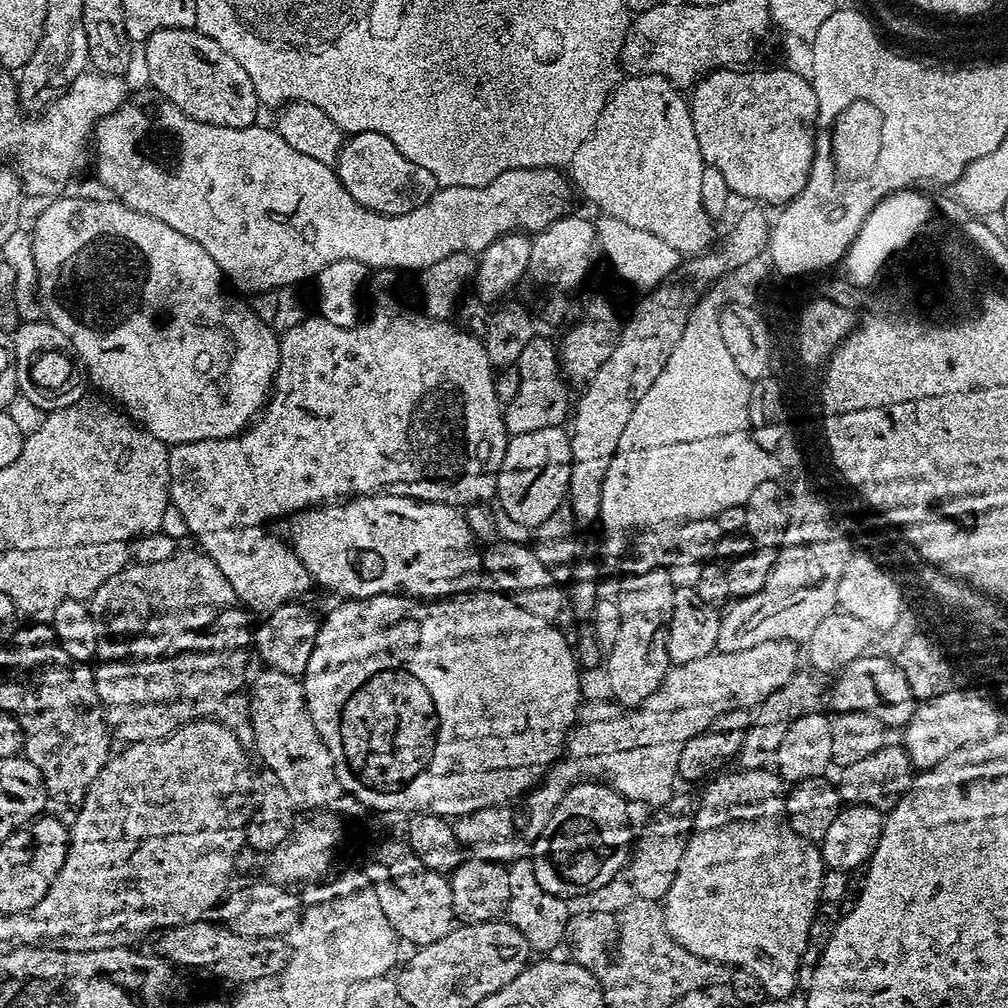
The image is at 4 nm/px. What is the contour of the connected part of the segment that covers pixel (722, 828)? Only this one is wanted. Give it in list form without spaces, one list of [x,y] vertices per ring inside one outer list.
[[[768,768],[735,771],[728,772],[725,776],[718,777],[717,780],[709,779],[703,785],[703,787],[705,786],[704,793],[701,794],[700,800],[698,796],[698,807],[694,812],[694,831],[691,839],[688,840],[682,866],[662,901],[664,925],[670,938],[674,938],[674,942],[678,942],[683,948],[690,950],[690,954],[700,957],[701,960],[711,960],[721,966],[732,964],[733,969],[744,968],[750,974],[754,974],[754,978],[758,978],[758,982],[762,982],[765,997],[782,1000],[793,995],[791,992],[795,990],[796,984],[798,985],[800,980],[800,963],[802,962],[802,954],[808,945],[810,922],[814,918],[816,909],[822,903],[820,891],[822,890],[822,878],[826,871],[826,865],[820,856],[819,847],[813,841],[802,838],[788,824],[788,815],[784,809],[785,781],[781,780],[775,771]]]

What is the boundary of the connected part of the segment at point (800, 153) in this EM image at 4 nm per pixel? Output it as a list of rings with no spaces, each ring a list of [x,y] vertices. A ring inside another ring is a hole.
[[[784,66],[772,68],[769,72],[748,71],[752,70],[709,71],[709,76],[693,90],[692,96],[690,92],[692,125],[694,134],[698,134],[698,150],[702,150],[707,167],[722,170],[726,186],[730,186],[737,197],[745,196],[752,200],[748,202],[783,206],[802,191],[812,173],[812,160],[816,157],[818,143],[818,102],[811,80],[791,73]]]

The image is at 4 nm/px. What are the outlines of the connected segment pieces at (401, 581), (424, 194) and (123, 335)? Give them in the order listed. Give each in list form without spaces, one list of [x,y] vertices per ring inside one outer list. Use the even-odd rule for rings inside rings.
[[[377,494],[374,496],[358,496],[347,502],[336,502],[331,506],[317,506],[305,510],[295,517],[296,525],[292,528],[290,547],[296,556],[311,573],[313,581],[332,592],[337,592],[340,598],[350,600],[369,600],[372,596],[407,596],[409,598],[451,598],[469,592],[475,592],[481,587],[480,576],[484,572],[484,561],[478,541],[472,535],[467,524],[465,513],[459,507],[450,504],[431,504],[425,500],[411,500],[409,496],[393,496]]]
[[[357,132],[347,137],[340,149],[338,175],[354,202],[383,216],[401,216],[410,214],[410,210],[418,210],[422,202],[430,202],[438,187],[430,170],[410,162],[390,138],[377,132]]]
[[[141,212],[140,220],[136,220],[136,224],[140,224],[140,236],[136,236],[136,240],[140,240],[140,248],[144,248],[144,252],[148,252],[148,260],[152,260],[152,284],[148,284],[148,304],[144,304],[144,316],[140,316],[140,320],[132,320],[132,328],[124,328],[124,332],[112,332],[108,340],[104,340],[104,336],[92,336],[92,332],[84,332],[84,328],[76,328],[76,324],[68,324],[68,320],[55,320],[53,325],[62,330],[66,338],[70,338],[74,350],[80,355],[80,361],[84,363],[91,383],[95,387],[97,384],[102,391],[109,392],[113,396],[111,399],[117,405],[124,404],[120,405],[123,411],[141,428],[154,434],[154,438],[158,438],[163,444],[175,446],[238,436],[257,419],[258,413],[268,403],[276,371],[280,365],[280,342],[277,333],[271,323],[263,324],[246,305],[231,300],[224,293],[225,281],[222,279],[220,267],[214,262],[214,258],[210,258],[210,254],[206,254],[206,250],[202,250],[202,246],[198,246],[198,242],[186,238],[186,234],[178,234],[178,230],[170,230],[166,222],[158,222],[158,218],[150,218]]]

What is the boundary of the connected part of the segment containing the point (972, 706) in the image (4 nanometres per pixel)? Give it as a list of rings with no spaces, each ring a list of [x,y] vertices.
[[[949,690],[937,700],[921,703],[910,723],[903,725],[904,740],[902,747],[912,760],[913,769],[923,770],[938,766],[955,752],[960,752],[972,744],[979,743],[991,736],[996,736],[1002,730],[1000,712],[979,691],[956,692]]]

